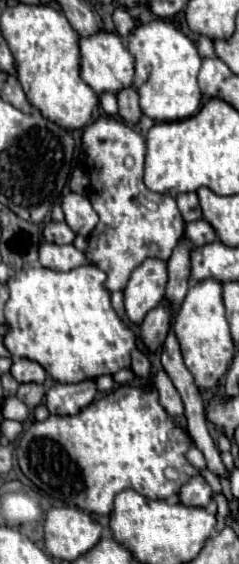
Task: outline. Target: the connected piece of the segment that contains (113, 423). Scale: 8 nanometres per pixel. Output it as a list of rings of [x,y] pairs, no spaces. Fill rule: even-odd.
[[[120,385],[120,387],[116,387],[114,391],[106,393],[102,399],[96,399],[94,403],[90,403],[88,407],[84,407],[84,409],[82,409],[80,413],[76,413],[76,415],[50,415],[46,421],[34,421],[34,423],[20,435],[20,439],[18,439],[16,459],[18,459],[20,471],[22,471],[40,491],[44,491],[46,495],[50,495],[50,497],[54,497],[54,499],[58,499],[58,501],[62,501],[62,503],[66,503],[66,505],[74,505],[74,507],[78,507],[78,509],[82,509],[82,511],[88,511],[88,513],[110,515],[110,513],[112,513],[114,497],[116,497],[120,491],[124,491],[124,489],[134,489],[136,493],[144,495],[146,499],[172,499],[172,497],[180,491],[180,487],[182,487],[190,477],[194,477],[194,475],[198,475],[198,473],[204,477],[215,494],[222,493],[220,482],[214,474],[207,468],[202,471],[196,471],[196,469],[186,461],[184,453],[188,451],[190,445],[192,445],[192,443],[190,443],[186,431],[184,431],[182,427],[178,427],[178,425],[174,423],[174,419],[162,409],[162,405],[160,405],[160,401],[158,401],[158,391],[156,391],[156,387],[138,389],[138,387],[130,387],[130,385]]]

